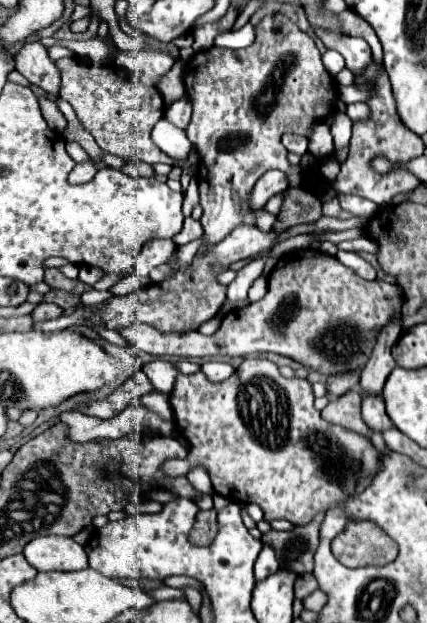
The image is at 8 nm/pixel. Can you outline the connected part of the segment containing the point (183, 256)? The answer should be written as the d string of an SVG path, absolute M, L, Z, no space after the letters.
M197 238L197 240L193 240L193 242L185 244L185 246L178 246L177 264L181 264L181 266L190 264L195 254L197 254L197 248L201 246L201 242L203 242L203 238Z

